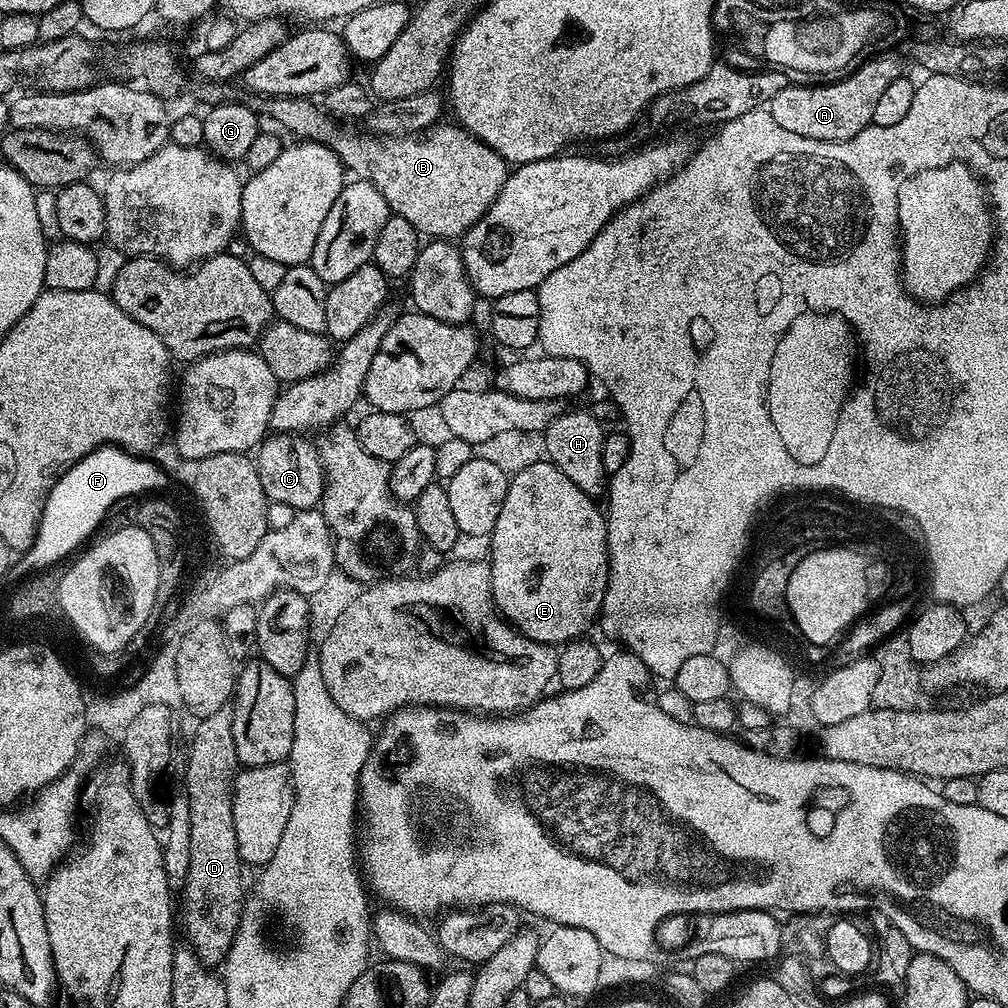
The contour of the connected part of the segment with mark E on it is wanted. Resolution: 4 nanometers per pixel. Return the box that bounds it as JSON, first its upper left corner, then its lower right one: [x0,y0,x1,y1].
[487,459,608,646]

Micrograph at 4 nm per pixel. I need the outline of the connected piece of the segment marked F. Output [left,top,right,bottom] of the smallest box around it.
[7,446,170,583]

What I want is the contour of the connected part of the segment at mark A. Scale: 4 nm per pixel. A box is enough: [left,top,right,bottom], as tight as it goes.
[766,56,902,141]

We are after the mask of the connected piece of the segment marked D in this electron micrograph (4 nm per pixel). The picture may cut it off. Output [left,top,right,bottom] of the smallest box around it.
[178,707,244,966]

